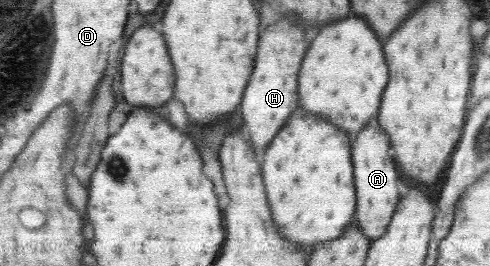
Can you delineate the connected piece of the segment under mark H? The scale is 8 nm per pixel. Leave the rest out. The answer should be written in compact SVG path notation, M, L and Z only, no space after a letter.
M293 18L269 26L263 36L259 36L254 69L240 102L244 131L259 157L267 150L275 134L287 124L291 114L300 108L298 78L308 46L301 24Z

